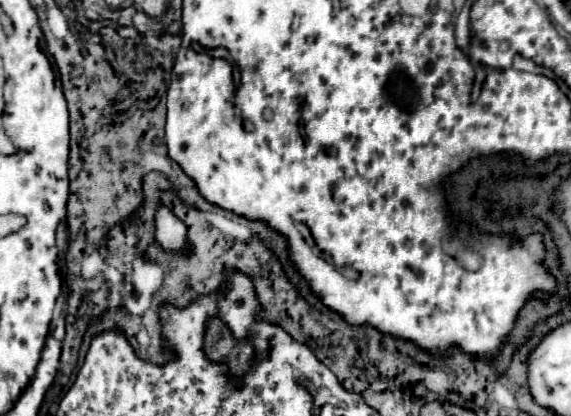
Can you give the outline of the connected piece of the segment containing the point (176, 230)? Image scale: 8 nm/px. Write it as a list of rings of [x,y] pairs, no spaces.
[[[161,207],[157,211],[155,225],[157,225],[157,239],[161,241],[163,247],[169,247],[169,249],[183,249],[185,247],[187,227],[169,209]]]

